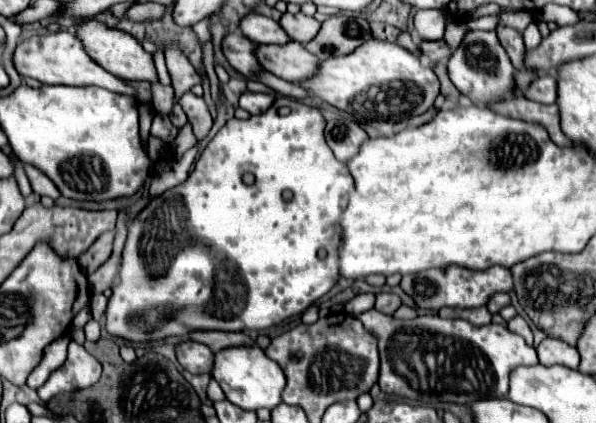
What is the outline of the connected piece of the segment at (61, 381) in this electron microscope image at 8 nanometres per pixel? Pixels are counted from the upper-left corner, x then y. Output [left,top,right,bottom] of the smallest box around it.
[37,341,101,402]

